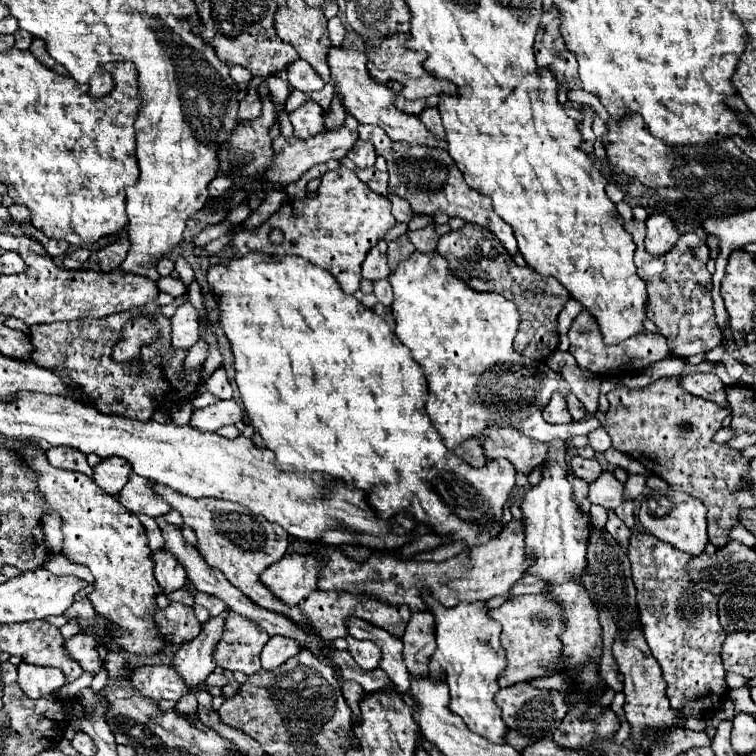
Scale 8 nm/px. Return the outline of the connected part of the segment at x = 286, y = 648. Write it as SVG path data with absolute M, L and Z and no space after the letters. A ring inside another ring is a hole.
M272 636L262 650L262 666L266 670L274 670L298 652L300 652L300 646L296 640L284 638L284 636Z

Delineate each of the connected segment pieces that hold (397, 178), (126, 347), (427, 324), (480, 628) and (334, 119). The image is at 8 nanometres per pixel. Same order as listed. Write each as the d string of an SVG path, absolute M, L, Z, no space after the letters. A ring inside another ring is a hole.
M358 126L360 138L368 138L380 156L386 158L388 162L388 174L390 174L390 194L396 194L404 200L410 202L414 214L436 214L436 212L446 212L450 218L458 216L464 222L472 222L478 226L484 226L492 230L504 248L510 252L510 256L518 254L516 238L512 234L512 228L506 226L506 222L492 210L490 198L482 196L480 192L472 190L460 170L456 168L456 162L452 162L452 156L444 148L430 148L430 146L410 146L404 142L392 142L380 128L376 126Z
M140 318L136 322L128 322L122 330L120 342L114 346L112 358L116 362L138 360L140 358L140 348L146 346L148 342L152 342L152 338L156 338L156 334L158 334L158 328L146 318Z
M414 252L408 260L398 264L398 268L390 274L388 280L394 288L394 332L410 348L414 360L424 368L428 392L432 396L426 404L426 412L436 430L442 434L444 446L448 450L456 450L462 442L466 442L472 436L482 436L484 430L490 426L512 426L524 436L544 442L550 442L552 438L566 440L568 436L590 434L592 430L600 428L600 420L596 416L580 420L578 426L552 426L542 418L542 410L548 404L550 394L558 390L558 374L548 366L546 370L544 366L538 370L534 360L520 356L512 348L520 322L520 314L514 302L498 294L478 294L470 290L460 278L456 278L448 270L446 260L436 252Z
M426 592L422 596L436 618L438 648L430 658L430 672L432 676L440 672L446 674L446 684L450 688L450 710L458 714L474 734L480 734L490 742L504 744L504 734L508 734L508 726L504 726L504 720L500 718L500 708L494 702L494 696L500 690L496 680L506 666L504 652L500 648L500 626L488 618L484 602L444 608Z
M336 94L334 100L332 100L332 110L326 114L326 128L328 130L334 130L334 128L340 128L346 120L346 110L340 106L340 96Z

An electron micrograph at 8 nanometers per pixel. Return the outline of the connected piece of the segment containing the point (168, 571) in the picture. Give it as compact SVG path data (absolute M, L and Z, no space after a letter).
M168 550L154 552L152 560L154 560L156 582L160 584L160 588L164 588L166 594L184 588L186 572L184 572L184 568L178 564L178 560Z

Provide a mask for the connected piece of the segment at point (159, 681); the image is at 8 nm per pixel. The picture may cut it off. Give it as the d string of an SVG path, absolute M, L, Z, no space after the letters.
M170 664L140 666L132 671L131 684L144 698L152 698L152 702L180 700L188 694L184 680Z

